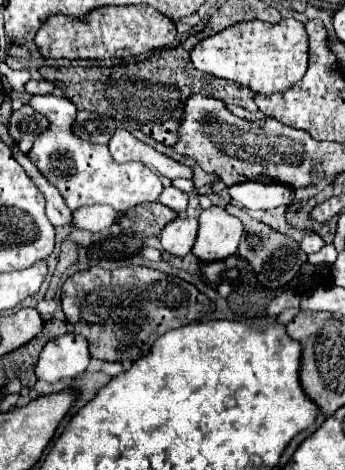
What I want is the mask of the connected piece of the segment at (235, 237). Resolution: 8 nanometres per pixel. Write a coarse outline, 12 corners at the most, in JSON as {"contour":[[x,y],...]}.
{"contour":[[212,205],[192,253],[206,263],[236,253],[242,221]]}

